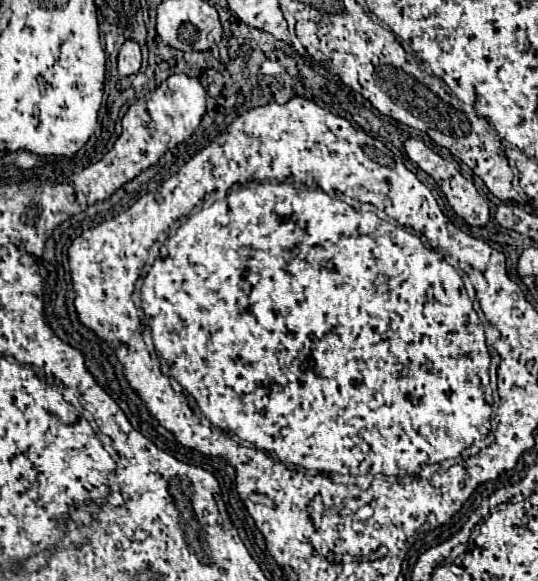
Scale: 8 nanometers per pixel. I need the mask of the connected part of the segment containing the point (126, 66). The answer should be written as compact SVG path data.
M126 40L118 54L118 74L120 76L136 74L140 70L140 62L142 62L140 46L134 40Z

